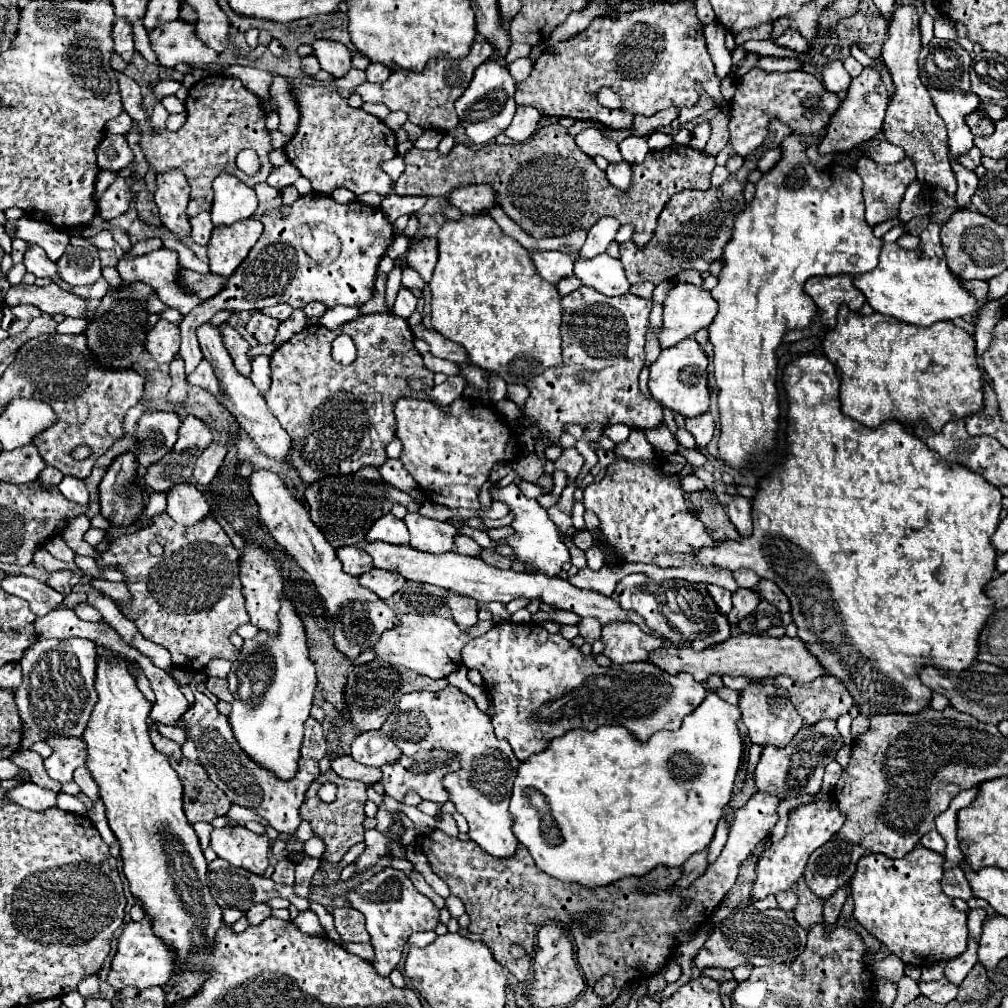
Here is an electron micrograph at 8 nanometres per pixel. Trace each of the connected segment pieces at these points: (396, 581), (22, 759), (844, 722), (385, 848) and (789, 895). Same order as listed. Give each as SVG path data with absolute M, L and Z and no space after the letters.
M372 568L370 572L362 574L362 576L358 578L358 582L360 582L360 586L372 590L378 598L386 600L386 598L390 598L392 594L396 594L396 592L404 586L406 580L404 580L400 574Z
M18 750L16 754L10 756L10 760L12 760L14 764L18 764L20 768L26 768L34 784L40 784L42 788L50 788L50 790L60 790L60 782L54 782L54 780L46 774L46 770L44 770L44 760L42 760L36 752L32 752L32 750Z
M849 714L842 715L837 720L837 728L838 732L840 732L840 736L842 736L842 739L846 743L846 745L852 745L853 739L851 737L851 723L852 718Z
M398 812L392 814L392 826L388 828L388 832L378 832L378 830L368 830L364 834L364 852L356 858L356 870L354 874L362 874L364 870L368 870L370 866L374 866L380 858L388 856L392 852L392 844L400 842L402 834L404 834L404 826L398 818Z
M794 890L778 892L778 894L776 894L776 900L778 900L778 906L780 906L782 910L786 910L786 912L794 910L794 906L796 906L796 902L798 902L798 898L796 898L796 892L794 892Z

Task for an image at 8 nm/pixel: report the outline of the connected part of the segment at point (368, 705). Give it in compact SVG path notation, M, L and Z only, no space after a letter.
M372 660L368 664L354 666L354 670L348 676L344 698L346 698L346 706L348 706L348 712L350 712L352 724L360 732L368 732L368 730L382 728L386 718L396 708L396 702L404 694L416 692L416 690L432 690L432 692L436 692L436 690L442 690L444 686L448 686L446 680L432 680L432 678L422 676L422 674L418 674L414 670L408 670L404 666L394 666L394 664L388 664L384 660Z

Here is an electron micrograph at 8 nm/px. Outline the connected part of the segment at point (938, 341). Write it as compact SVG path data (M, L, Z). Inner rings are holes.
M840 308L836 326L824 334L822 350L840 372L842 412L868 428L878 428L882 422L898 420L908 428L926 422L926 426L936 432L942 430L946 422L952 422L952 418L966 418L984 408L984 372L976 360L974 336L948 320L932 326L916 326L878 312L860 316L852 310Z

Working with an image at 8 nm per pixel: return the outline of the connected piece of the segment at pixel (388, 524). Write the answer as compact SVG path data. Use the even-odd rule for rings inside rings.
M386 514L384 518L378 518L372 526L372 530L366 534L368 542L388 542L388 544L408 544L408 528L402 520L398 520L392 514Z

